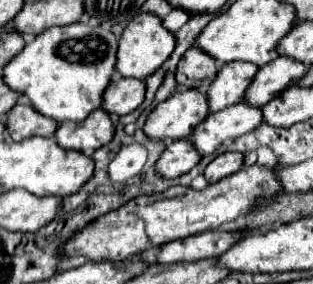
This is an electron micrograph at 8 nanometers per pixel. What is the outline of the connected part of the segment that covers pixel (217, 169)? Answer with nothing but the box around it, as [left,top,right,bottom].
[204,151,244,183]

